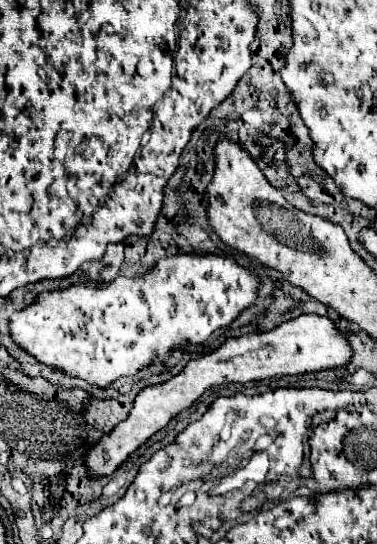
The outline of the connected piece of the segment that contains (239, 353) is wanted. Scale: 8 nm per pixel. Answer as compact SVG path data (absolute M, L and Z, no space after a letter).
M300 315L298 319L286 321L266 333L250 333L238 339L226 339L216 351L192 359L184 367L184 371L172 377L170 381L142 389L136 395L128 419L118 423L108 435L104 435L94 447L90 447L84 453L86 475L92 479L110 477L132 451L136 451L156 431L166 427L172 417L188 409L206 389L214 385L248 383L278 375L282 377L282 375L314 373L324 369L338 369L338 367L348 367L350 359L352 359L352 347L346 335L336 327L332 319L320 315Z

